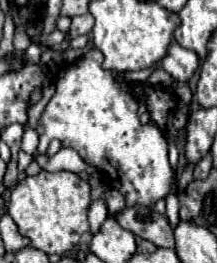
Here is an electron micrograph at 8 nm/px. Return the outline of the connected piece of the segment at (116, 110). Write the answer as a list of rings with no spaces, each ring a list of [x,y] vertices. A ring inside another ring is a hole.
[[[91,49],[71,69],[59,71],[55,95],[39,119],[37,153],[47,153],[49,143],[59,139],[63,147],[73,147],[87,163],[107,173],[111,181],[119,181],[111,185],[121,191],[127,207],[153,207],[169,195],[173,169],[167,159],[169,147],[163,133],[153,123],[141,125],[137,107],[139,103],[129,87],[115,83],[113,73],[103,69],[103,53]]]

